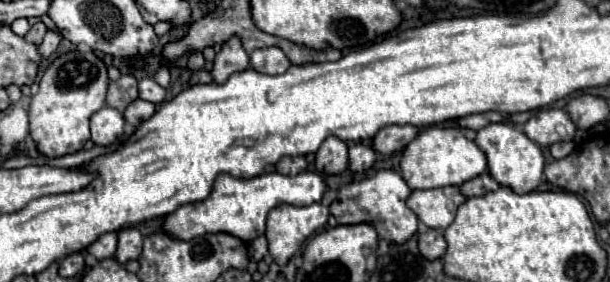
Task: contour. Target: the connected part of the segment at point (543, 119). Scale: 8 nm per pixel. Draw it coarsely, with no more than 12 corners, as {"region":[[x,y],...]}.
{"region":[[563,108],[531,116],[523,132],[539,146],[569,142],[575,124]]}

